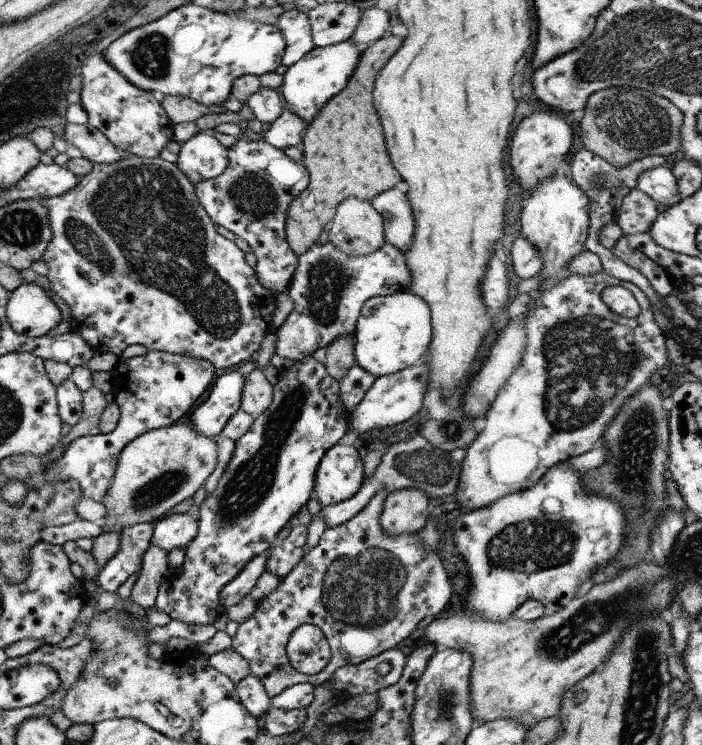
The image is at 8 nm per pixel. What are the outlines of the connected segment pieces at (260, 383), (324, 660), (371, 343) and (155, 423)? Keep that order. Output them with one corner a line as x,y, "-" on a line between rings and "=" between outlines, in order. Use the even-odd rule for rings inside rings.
251,366
244,380
240,409
256,418
272,404
273,394
273,385
266,376
255,366
=
302,625
291,634
286,654
294,670
314,675
322,672
330,662
331,648
318,626
=
410,292
374,296
364,302
354,332
356,363
376,376
394,374
416,364
430,344
430,312
422,298
=
148,351
128,360
121,358
110,371
114,402
120,408
118,426
106,434
101,432
72,441
63,451
62,458
46,468
46,480
77,481
83,496
102,503
125,446
146,432
166,428
184,418
214,382
214,374
216,368
209,360
188,355

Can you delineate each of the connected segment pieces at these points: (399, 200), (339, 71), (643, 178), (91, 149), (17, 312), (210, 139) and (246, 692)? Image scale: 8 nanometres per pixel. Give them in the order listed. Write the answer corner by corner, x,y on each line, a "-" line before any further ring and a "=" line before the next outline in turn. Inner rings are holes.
398,188
382,192
369,202
384,219
385,242
406,250
414,234
414,218
410,204
=
344,41
326,47
314,47
308,54
302,56
294,66
287,68
283,74
282,86
279,88
281,99
286,102
286,108
294,112
298,118
302,118
307,124
314,120
321,109
332,96
342,92
352,78
358,60
364,52
364,46
=
667,164
640,174
636,187
662,206
671,207
682,200
676,178
674,178
670,165
=
67,123
64,136
65,141
78,148
90,162
114,164
124,158
124,152
114,146
100,130
88,124
=
23,282
10,293
6,318
19,335
41,337
62,320
60,308
36,282
=
206,130
181,145
176,166
196,185
220,176
228,163
228,148
218,142
212,130
=
250,673
242,682
235,684
242,705
254,718
262,719
270,708
270,697
264,684

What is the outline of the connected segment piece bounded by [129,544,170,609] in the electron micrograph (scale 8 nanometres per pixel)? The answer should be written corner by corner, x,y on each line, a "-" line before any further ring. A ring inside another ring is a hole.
151,544
143,555
142,569
129,599
142,608
153,607
158,589
169,571
168,552

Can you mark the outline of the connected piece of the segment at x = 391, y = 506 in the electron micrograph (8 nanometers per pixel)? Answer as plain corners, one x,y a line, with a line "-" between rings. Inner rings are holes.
402,488
389,493
388,498
384,501
384,510
382,510
382,530
388,536
399,536
410,533
419,533
424,528
429,517
428,506
433,501
422,490
418,488

